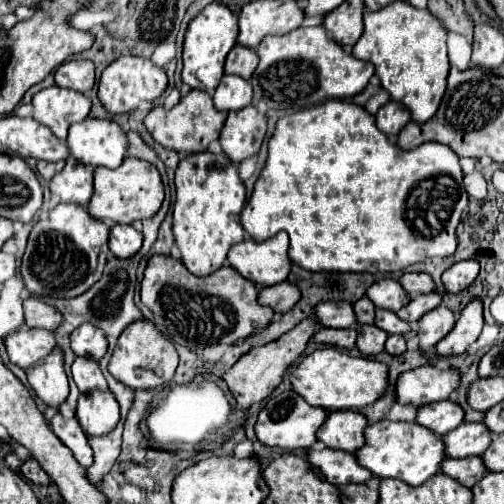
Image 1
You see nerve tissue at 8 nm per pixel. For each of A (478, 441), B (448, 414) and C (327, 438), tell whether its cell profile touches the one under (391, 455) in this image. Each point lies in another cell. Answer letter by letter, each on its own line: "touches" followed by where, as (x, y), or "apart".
A: touches (444, 446)
B: touches (427, 428)
C: touches (363, 438)

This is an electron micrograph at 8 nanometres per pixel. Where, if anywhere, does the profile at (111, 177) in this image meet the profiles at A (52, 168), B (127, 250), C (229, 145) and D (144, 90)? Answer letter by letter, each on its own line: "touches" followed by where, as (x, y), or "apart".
A: apart
B: touches (121, 223)
C: apart
D: apart

